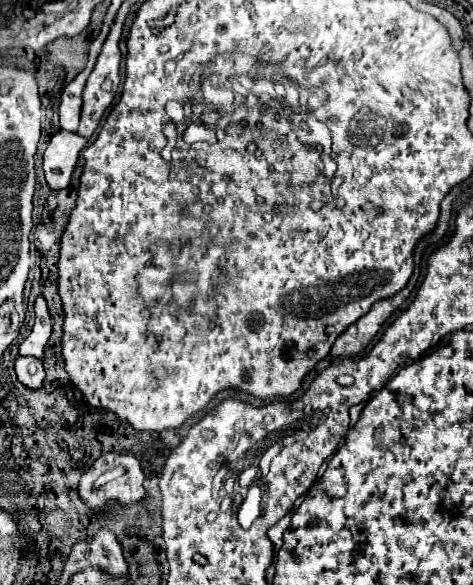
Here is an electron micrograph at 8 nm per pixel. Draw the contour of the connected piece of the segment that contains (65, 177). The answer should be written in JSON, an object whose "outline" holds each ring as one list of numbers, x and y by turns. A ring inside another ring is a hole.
{"outline":[[57,131,51,137,49,147,43,155,45,179,51,189,63,189,71,183,71,175,79,161,79,153,85,145,87,139,71,131]]}

